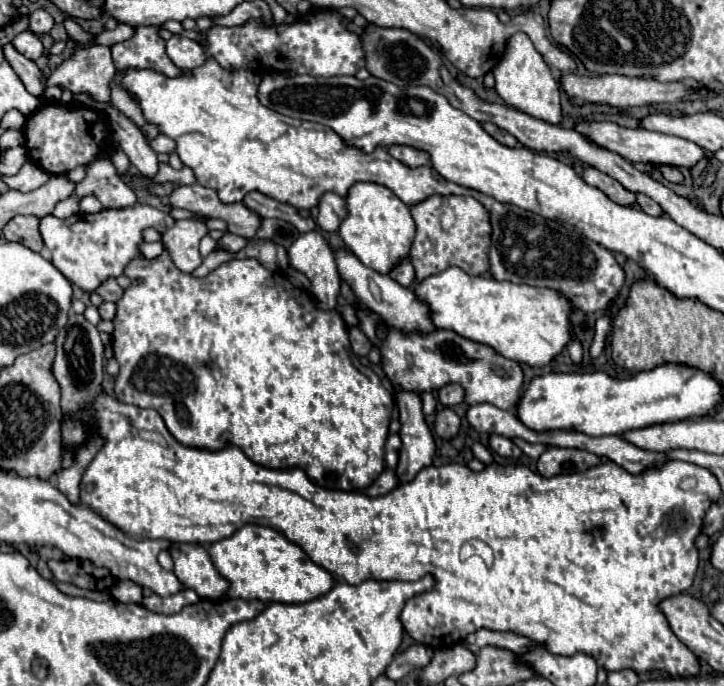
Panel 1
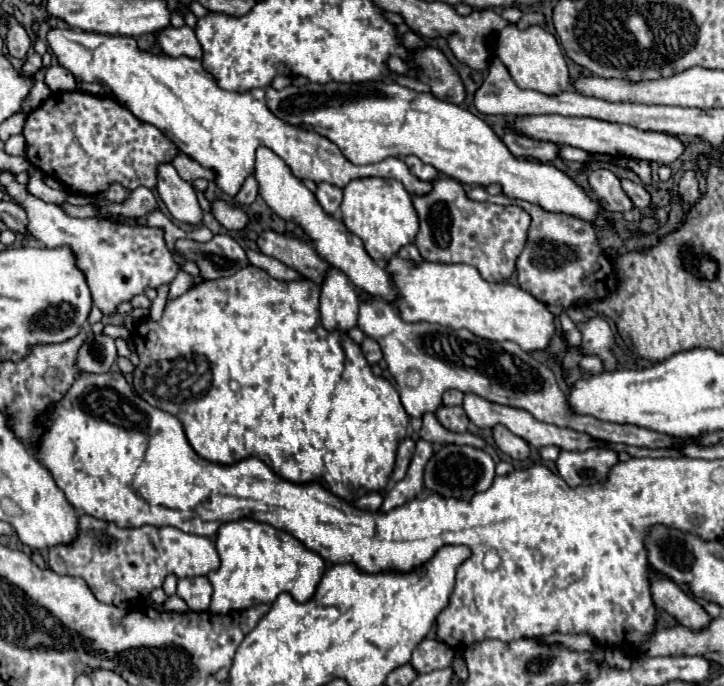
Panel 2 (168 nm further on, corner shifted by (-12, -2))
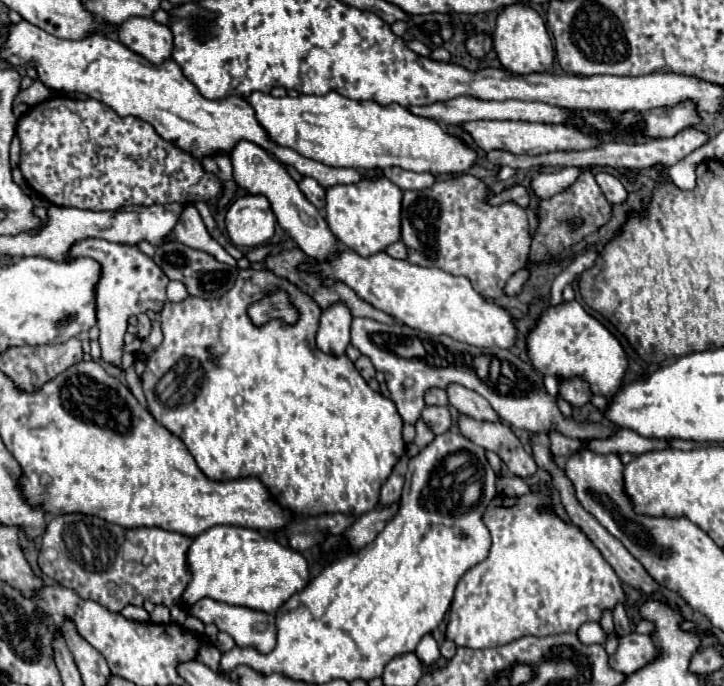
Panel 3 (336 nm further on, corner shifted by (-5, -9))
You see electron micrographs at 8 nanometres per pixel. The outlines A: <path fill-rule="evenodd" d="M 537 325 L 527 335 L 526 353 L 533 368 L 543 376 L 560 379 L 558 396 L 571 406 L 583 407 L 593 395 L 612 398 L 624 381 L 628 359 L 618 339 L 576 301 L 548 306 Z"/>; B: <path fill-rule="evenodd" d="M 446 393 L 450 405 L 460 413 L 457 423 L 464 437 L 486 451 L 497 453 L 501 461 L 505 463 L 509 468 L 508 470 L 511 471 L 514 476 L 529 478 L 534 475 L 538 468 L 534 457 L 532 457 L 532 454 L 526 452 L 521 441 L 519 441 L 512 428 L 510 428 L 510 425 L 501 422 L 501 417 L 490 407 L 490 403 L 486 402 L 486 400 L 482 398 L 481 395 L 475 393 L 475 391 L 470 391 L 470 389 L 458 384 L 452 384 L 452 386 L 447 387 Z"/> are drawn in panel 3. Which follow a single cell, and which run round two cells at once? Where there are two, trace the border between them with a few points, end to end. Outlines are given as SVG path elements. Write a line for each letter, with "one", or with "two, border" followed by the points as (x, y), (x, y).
A: two, border (560, 380), (579, 375), (588, 382), (590, 391), (593, 394)
B: two, border (460, 414), (478, 421), (500, 422)

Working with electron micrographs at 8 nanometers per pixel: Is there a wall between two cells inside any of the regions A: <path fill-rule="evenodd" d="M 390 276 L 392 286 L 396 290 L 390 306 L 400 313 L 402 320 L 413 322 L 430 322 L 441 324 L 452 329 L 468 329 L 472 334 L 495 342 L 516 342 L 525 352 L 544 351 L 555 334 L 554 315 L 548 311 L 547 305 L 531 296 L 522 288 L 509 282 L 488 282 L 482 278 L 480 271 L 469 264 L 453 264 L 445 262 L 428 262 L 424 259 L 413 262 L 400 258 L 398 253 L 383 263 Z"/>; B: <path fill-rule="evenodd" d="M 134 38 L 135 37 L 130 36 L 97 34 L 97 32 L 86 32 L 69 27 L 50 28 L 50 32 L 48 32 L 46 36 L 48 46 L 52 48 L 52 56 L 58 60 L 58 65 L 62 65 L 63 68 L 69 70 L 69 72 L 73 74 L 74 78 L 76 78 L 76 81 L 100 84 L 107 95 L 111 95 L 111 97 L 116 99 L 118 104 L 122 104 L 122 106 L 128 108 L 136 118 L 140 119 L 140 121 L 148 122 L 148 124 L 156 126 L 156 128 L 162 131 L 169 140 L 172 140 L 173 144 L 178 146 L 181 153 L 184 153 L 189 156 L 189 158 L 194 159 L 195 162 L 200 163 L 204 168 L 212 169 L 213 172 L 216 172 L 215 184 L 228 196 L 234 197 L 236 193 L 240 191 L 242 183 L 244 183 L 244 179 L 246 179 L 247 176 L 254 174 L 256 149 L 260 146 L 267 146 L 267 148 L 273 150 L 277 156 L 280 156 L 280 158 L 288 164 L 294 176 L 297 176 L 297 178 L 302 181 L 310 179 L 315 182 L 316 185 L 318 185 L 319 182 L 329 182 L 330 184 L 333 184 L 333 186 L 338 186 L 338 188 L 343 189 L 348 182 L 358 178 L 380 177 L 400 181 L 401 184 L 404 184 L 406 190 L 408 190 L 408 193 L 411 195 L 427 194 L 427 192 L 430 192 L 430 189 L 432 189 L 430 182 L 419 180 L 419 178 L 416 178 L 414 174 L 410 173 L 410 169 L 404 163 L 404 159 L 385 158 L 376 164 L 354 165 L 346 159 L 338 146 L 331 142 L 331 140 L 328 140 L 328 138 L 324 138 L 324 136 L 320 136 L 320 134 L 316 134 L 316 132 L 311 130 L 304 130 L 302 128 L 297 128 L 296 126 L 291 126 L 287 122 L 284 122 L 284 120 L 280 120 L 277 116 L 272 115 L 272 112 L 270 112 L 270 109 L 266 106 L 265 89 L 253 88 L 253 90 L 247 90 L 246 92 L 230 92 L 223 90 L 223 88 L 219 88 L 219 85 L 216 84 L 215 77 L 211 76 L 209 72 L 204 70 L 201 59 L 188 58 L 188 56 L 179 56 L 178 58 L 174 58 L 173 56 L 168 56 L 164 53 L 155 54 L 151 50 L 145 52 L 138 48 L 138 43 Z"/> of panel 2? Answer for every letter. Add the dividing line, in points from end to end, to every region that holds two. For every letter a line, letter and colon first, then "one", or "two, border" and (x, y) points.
A: one
B: one

